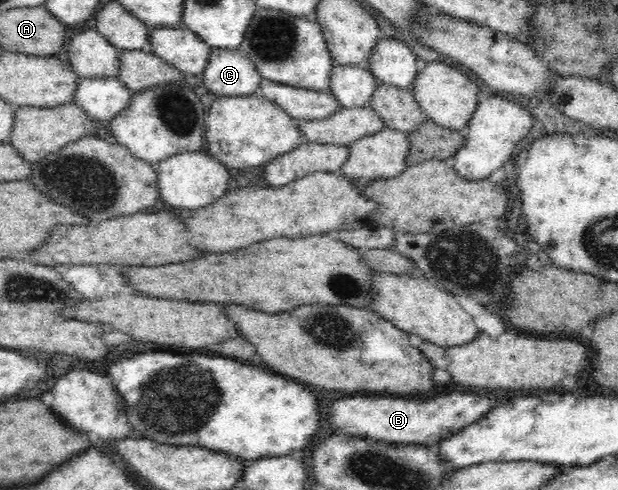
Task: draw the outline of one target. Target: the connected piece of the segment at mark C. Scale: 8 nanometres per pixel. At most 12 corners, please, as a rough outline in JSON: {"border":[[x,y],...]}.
{"border":[[213,48],[199,78],[215,98],[259,93],[239,48]]}

